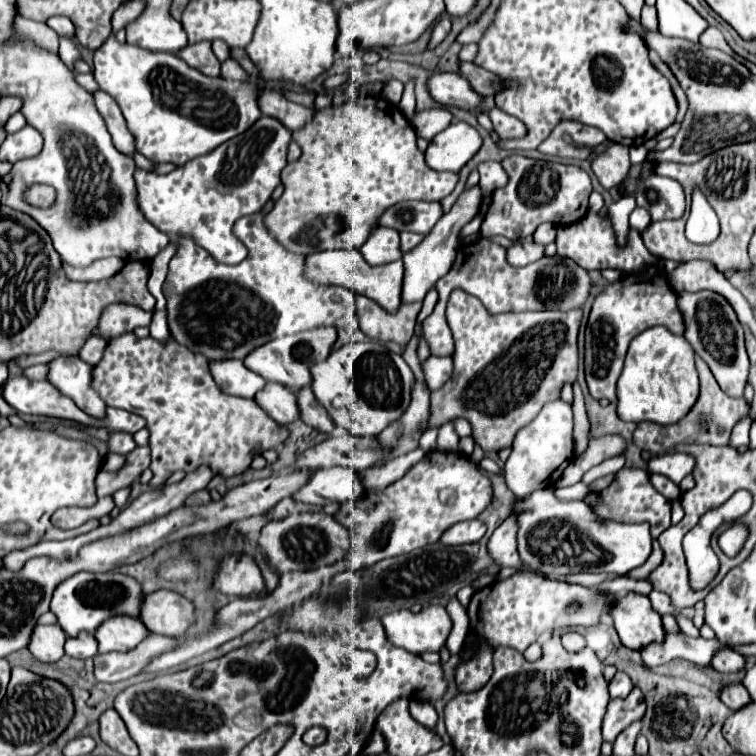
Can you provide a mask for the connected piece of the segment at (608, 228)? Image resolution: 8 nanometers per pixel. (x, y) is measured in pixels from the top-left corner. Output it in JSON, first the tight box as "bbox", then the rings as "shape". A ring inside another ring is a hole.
{"bbox":[556,213,656,271],"shape":[[[588,213],[582,221],[574,223],[574,225],[562,225],[556,229],[556,247],[558,247],[558,255],[572,259],[574,263],[582,265],[584,269],[592,271],[592,269],[620,269],[620,271],[636,271],[642,269],[646,265],[656,263],[654,255],[650,255],[650,251],[644,247],[642,243],[642,235],[638,231],[630,231],[628,237],[628,245],[626,247],[618,247],[616,245],[616,235],[612,231],[612,225],[608,221],[608,217],[598,217],[596,213]]]}

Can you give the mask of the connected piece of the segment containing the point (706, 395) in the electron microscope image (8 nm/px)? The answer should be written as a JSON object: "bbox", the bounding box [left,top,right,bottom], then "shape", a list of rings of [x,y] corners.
{"bbox":[634,357,750,455],"shape":[[[696,357],[696,369],[700,373],[700,397],[696,401],[696,405],[692,407],[692,411],[678,423],[674,425],[658,425],[658,423],[646,423],[642,421],[642,425],[636,427],[634,431],[634,443],[642,449],[642,451],[654,451],[656,455],[664,453],[666,449],[670,449],[672,445],[680,445],[680,443],[706,443],[706,445],[720,445],[726,447],[730,443],[730,433],[732,427],[750,413],[750,403],[744,397],[730,397],[726,395],[720,385],[716,383],[712,371],[708,369],[708,365]]]}

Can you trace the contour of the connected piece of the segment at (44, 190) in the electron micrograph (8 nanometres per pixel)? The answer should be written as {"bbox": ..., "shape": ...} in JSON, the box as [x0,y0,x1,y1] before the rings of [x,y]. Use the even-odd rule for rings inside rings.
{"bbox":[30,185,54,207],"shape":[[[30,185],[30,205],[50,207],[54,203],[54,191],[50,185]]]}

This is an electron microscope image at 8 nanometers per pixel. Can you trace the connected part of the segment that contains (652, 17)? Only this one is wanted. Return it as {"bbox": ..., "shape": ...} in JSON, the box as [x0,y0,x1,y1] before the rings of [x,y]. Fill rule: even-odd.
{"bbox":[642,5,656,31],"shape":[[[652,5],[642,7],[642,25],[646,25],[650,31],[656,31],[656,9]]]}

